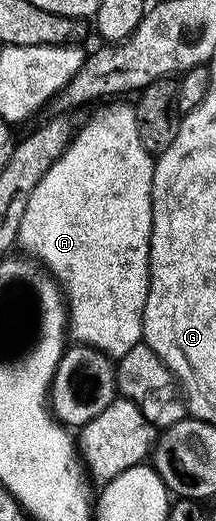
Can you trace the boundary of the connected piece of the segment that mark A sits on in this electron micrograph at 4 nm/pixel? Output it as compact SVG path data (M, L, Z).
M109 103L106 109L101 109L85 126L78 128L74 132L72 141L67 148L63 151L61 155L54 161L54 165L50 167L42 179L39 180L38 185L33 191L31 191L29 198L25 201L23 208L20 210L21 217L19 217L19 227L17 233L17 241L19 245L25 249L24 252L28 256L38 260L46 269L52 273L53 277L57 280L57 284L61 286L61 292L65 295L65 300L67 302L67 312L69 314L69 324L67 326L67 333L74 342L89 345L92 349L99 349L102 353L108 355L108 357L114 359L120 359L123 355L127 355L127 351L131 351L131 347L142 344L143 338L141 332L143 331L143 307L147 303L147 295L149 294L149 248L151 247L151 231L153 230L153 167L155 164L154 154L147 151L147 147L143 147L143 139L139 139L139 127L137 126L137 110L132 104L129 105L115 105L119 103Z

